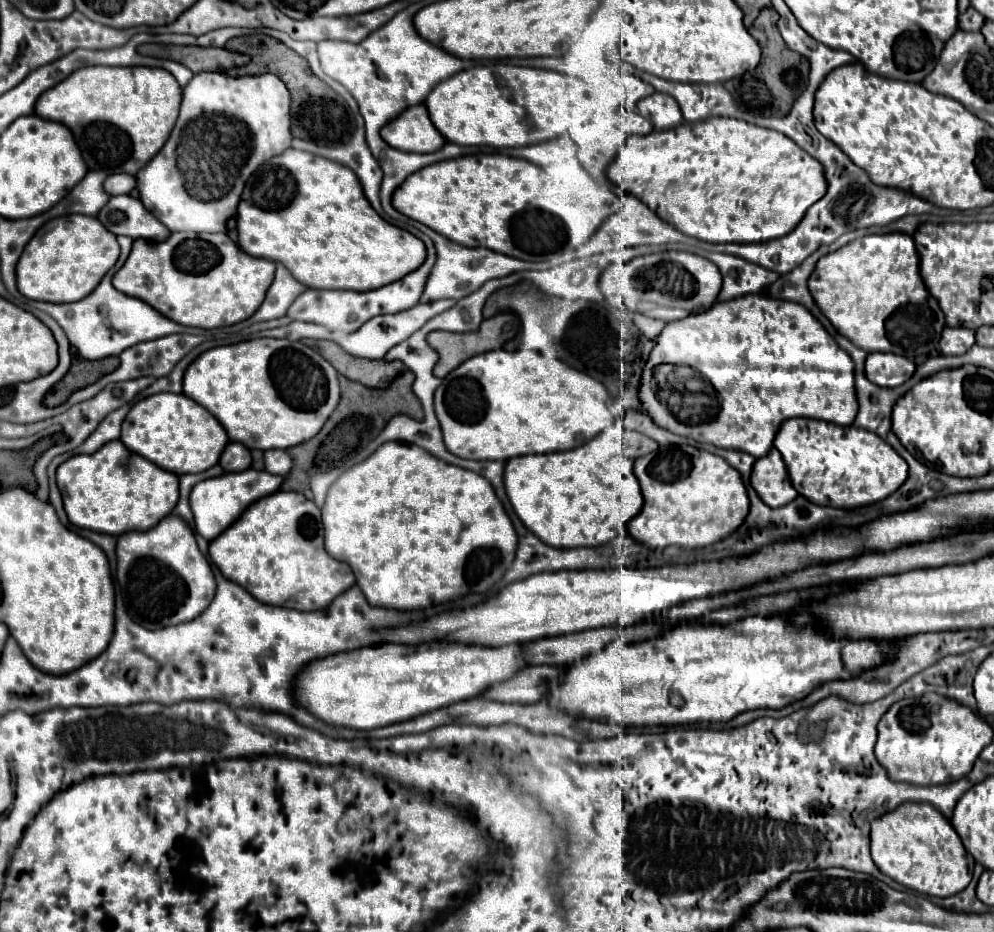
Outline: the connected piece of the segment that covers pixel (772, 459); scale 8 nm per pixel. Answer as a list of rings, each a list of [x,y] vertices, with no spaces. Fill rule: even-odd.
[[[771,449],[767,457],[761,457],[753,465],[751,485],[769,507],[781,507],[797,497],[797,491],[791,485],[787,467],[777,449]]]

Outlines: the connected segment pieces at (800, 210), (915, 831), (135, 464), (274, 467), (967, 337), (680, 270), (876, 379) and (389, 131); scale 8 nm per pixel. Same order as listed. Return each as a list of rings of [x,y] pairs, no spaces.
[[[709,117],[695,123],[685,121],[675,129],[631,135],[621,145],[607,175],[623,191],[641,199],[661,219],[675,225],[675,229],[707,243],[763,243],[785,237],[827,191],[821,163],[789,137],[731,117]]]
[[[903,803],[871,823],[871,857],[881,873],[893,881],[933,897],[951,897],[971,881],[973,859],[963,849],[959,835],[933,805]]]
[[[109,441],[91,455],[69,457],[57,469],[57,485],[59,491],[63,493],[63,505],[69,521],[75,527],[91,529],[107,535],[121,535],[135,529],[139,531],[151,529],[173,511],[179,499],[179,477],[173,475],[171,471],[163,471],[151,461],[145,461],[145,457],[139,457],[137,453],[131,453],[121,441]]]
[[[279,449],[265,451],[263,459],[265,459],[265,471],[273,475],[287,475],[291,469],[291,459],[285,451],[279,451]]]
[[[945,327],[939,345],[941,345],[943,355],[963,355],[965,351],[971,349],[973,343],[975,343],[975,331],[973,329]]]
[[[663,251],[635,257],[625,265],[611,263],[601,273],[599,287],[611,307],[639,311],[645,317],[669,323],[709,309],[721,289],[721,273],[711,261],[699,255],[683,251]]]
[[[869,353],[865,361],[867,379],[879,387],[903,385],[915,371],[915,363],[893,353]]]
[[[425,105],[407,107],[381,129],[381,137],[387,145],[411,153],[431,153],[445,143],[445,137],[431,125]]]

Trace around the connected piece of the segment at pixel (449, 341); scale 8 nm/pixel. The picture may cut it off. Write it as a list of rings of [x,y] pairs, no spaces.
[[[497,313],[495,317],[491,319],[485,319],[481,323],[481,327],[477,331],[471,331],[471,333],[449,333],[449,331],[433,331],[427,335],[427,343],[439,353],[439,361],[433,369],[435,377],[445,377],[451,369],[455,369],[457,365],[461,365],[463,361],[467,361],[467,357],[473,357],[473,355],[479,355],[479,353],[485,353],[485,351],[491,351],[491,349],[501,349],[505,341],[513,339],[519,331],[519,319],[517,315],[513,313]]]

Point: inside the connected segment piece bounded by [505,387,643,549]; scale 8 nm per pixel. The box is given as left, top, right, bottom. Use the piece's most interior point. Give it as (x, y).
(584, 497)

